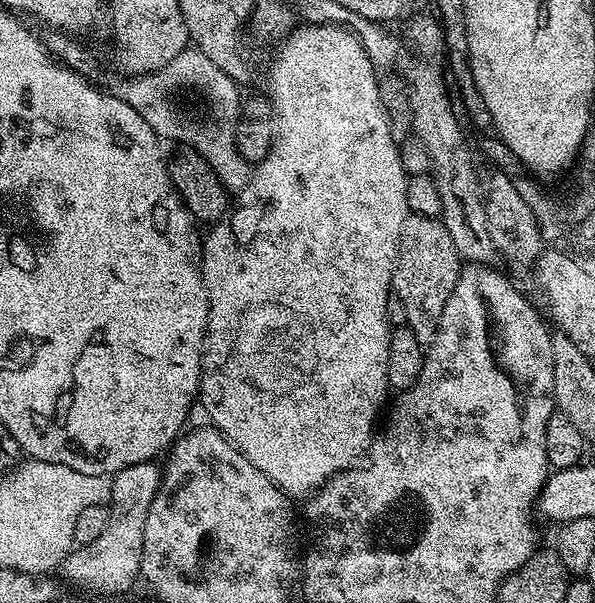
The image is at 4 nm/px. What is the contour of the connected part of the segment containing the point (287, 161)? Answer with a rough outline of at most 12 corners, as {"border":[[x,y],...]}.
{"border":[[292,30],[201,241],[198,404],[288,498],[368,452],[408,175]]}

